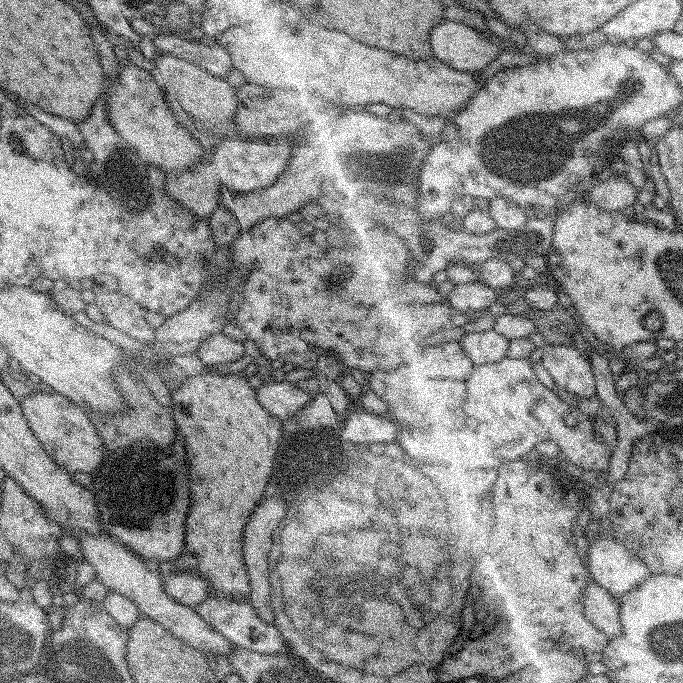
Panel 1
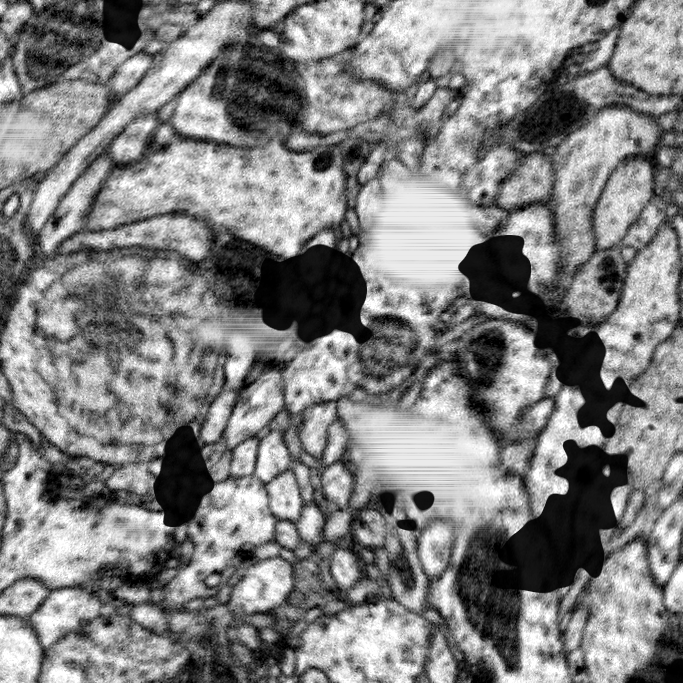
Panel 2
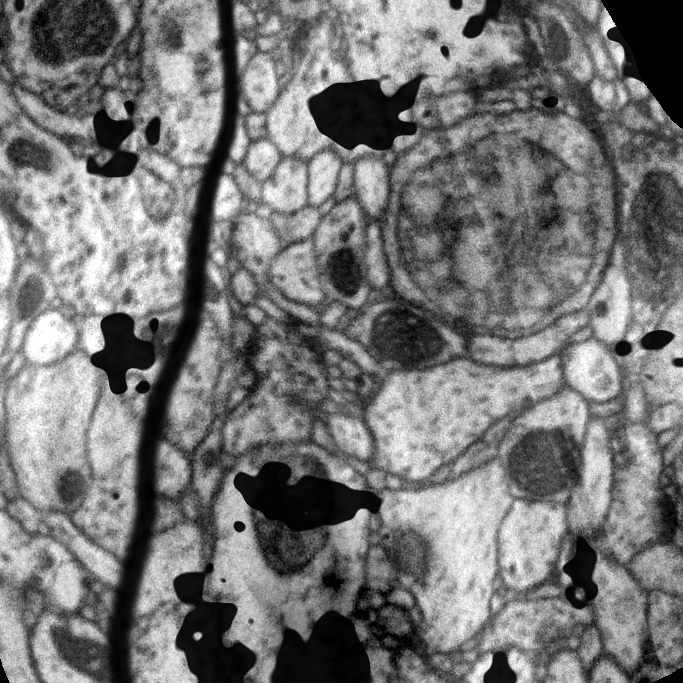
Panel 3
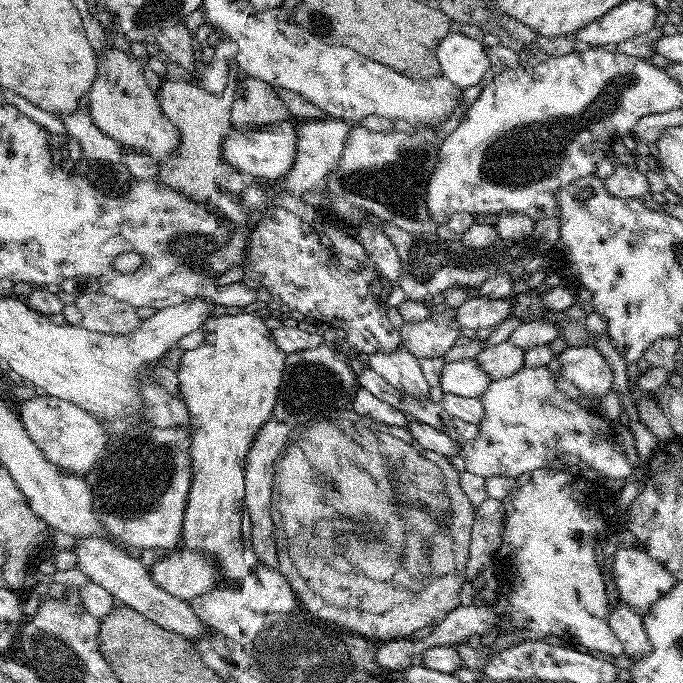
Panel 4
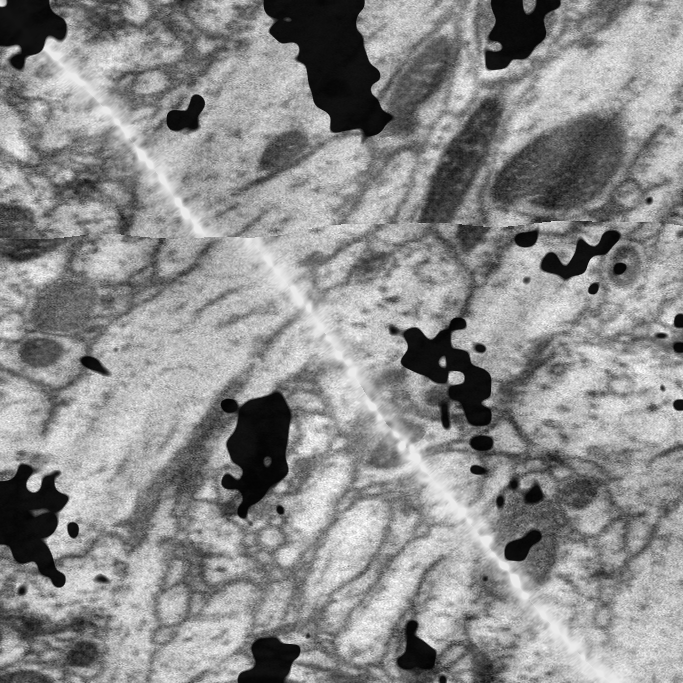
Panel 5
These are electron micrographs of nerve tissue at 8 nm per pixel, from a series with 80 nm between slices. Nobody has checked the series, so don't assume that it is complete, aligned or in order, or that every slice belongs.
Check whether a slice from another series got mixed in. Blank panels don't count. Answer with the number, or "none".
5

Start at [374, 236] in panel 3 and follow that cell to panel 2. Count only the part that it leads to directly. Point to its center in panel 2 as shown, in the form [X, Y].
[239, 361]

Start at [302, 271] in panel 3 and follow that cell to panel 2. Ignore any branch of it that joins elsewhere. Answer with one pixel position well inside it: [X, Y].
[257, 405]

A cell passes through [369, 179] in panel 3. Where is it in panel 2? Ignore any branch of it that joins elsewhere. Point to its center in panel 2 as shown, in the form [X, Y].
[219, 412]

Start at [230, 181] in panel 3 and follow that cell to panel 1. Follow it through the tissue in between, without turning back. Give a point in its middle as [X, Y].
[469, 297]

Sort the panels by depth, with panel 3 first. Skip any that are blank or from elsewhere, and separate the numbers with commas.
3, 4, 1, 2

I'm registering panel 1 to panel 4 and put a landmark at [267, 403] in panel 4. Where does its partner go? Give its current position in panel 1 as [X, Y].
[265, 477]

